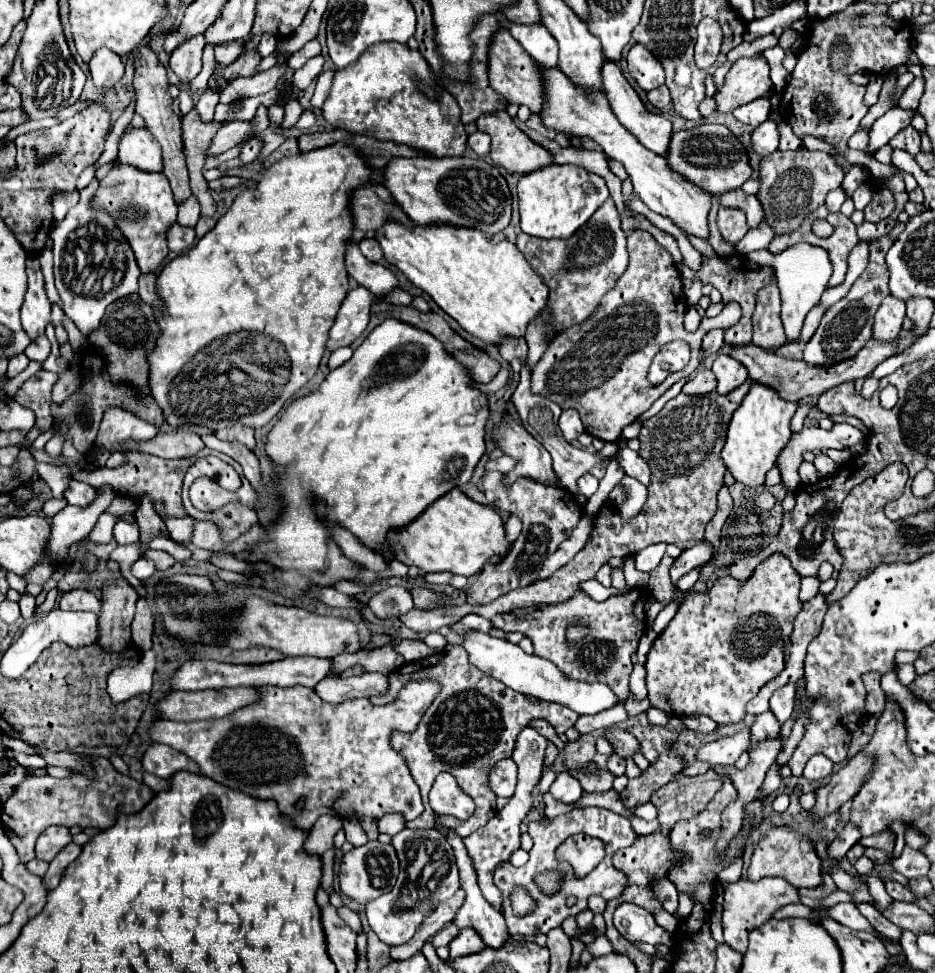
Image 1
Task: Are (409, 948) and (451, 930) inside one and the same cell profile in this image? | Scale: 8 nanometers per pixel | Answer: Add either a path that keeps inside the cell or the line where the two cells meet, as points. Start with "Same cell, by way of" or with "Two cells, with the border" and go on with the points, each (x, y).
Two cells, with the border (429, 941), (429, 939), (432, 939), (432, 936), (435, 936), (443, 927), (445, 927), (445, 925), (447, 925), (447, 923), (453, 923)

